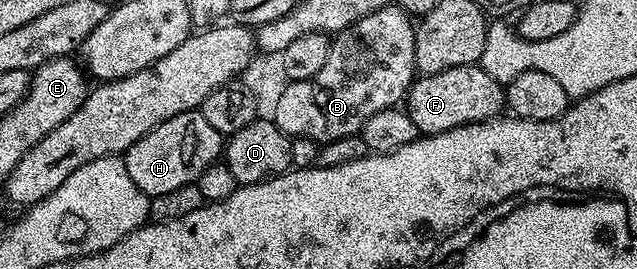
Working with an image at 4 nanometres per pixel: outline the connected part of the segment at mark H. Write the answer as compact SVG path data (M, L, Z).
M189 110L152 128L152 132L148 132L126 149L124 157L128 176L136 180L136 188L155 198L164 192L172 192L175 188L197 183L200 172L219 161L223 150L224 136L216 132L216 128L212 128L212 124L208 124L208 120L204 120L198 110Z

